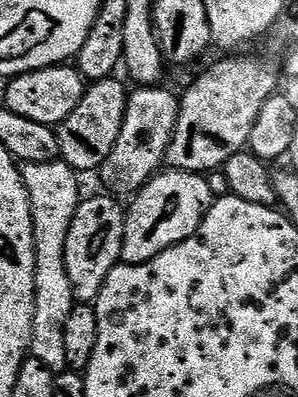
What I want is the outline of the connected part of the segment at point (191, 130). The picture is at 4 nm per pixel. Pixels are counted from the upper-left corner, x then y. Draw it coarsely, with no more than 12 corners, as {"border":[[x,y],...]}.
{"border":[[218,61],[181,94],[165,164],[221,170],[280,79]]}

